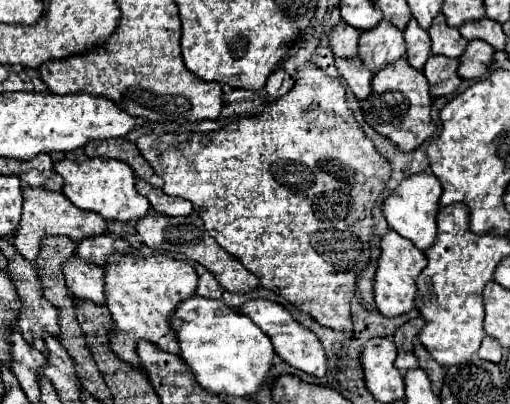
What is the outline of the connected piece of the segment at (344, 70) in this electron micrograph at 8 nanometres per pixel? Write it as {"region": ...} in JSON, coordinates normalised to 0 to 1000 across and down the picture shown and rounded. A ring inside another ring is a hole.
{"region":[[[657,144],[657,163],[661,163],[669,193],[684,208],[684,218],[700,248],[716,248],[727,233],[731,183],[716,168],[716,158],[704,144],[692,144],[692,149]]]}

